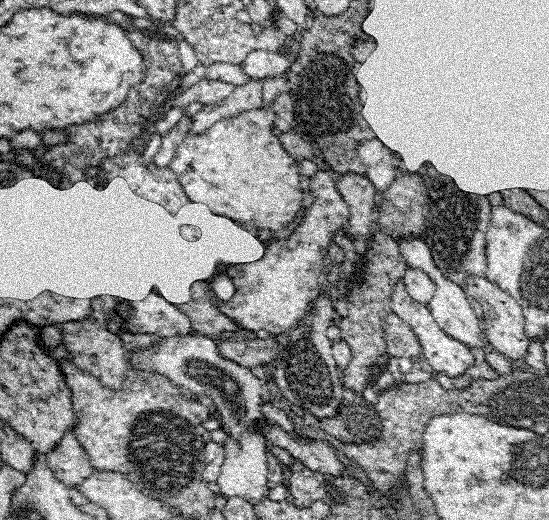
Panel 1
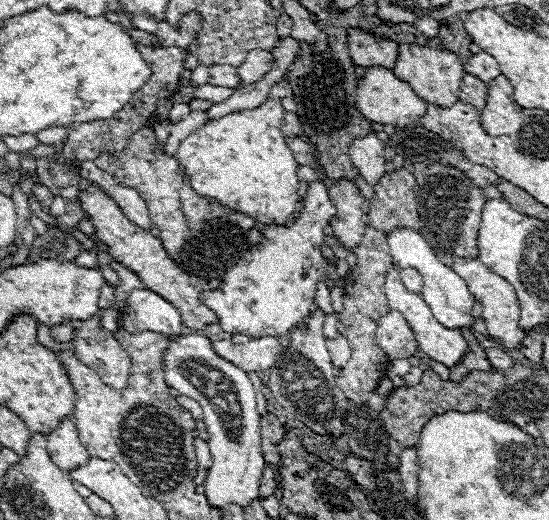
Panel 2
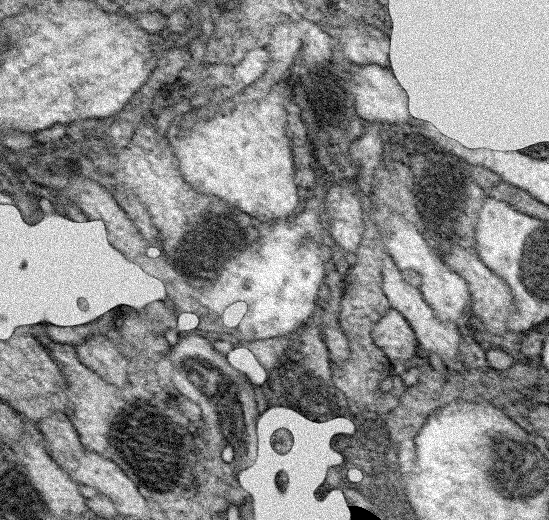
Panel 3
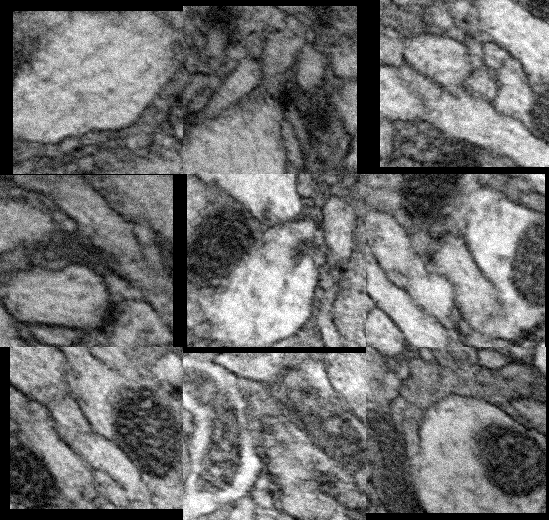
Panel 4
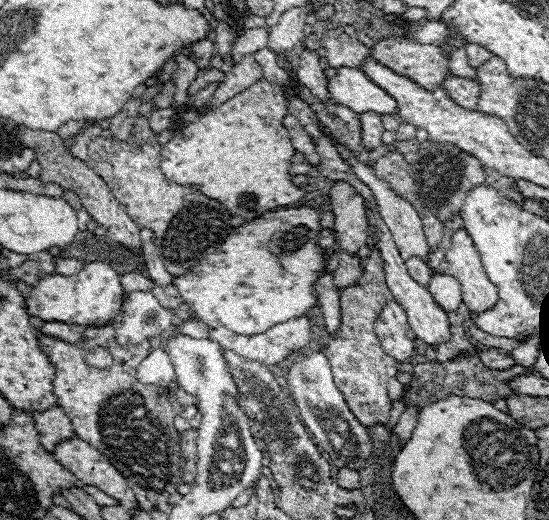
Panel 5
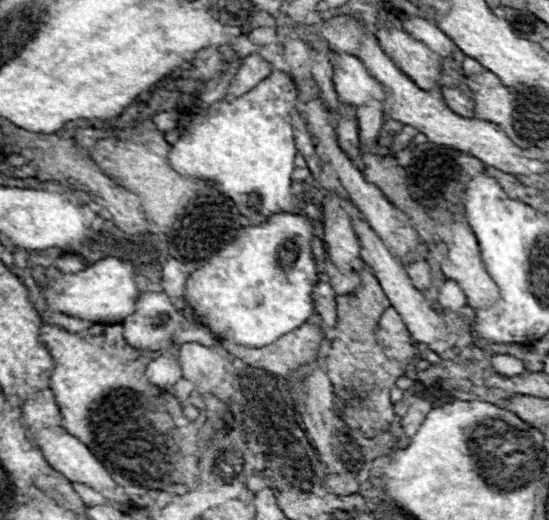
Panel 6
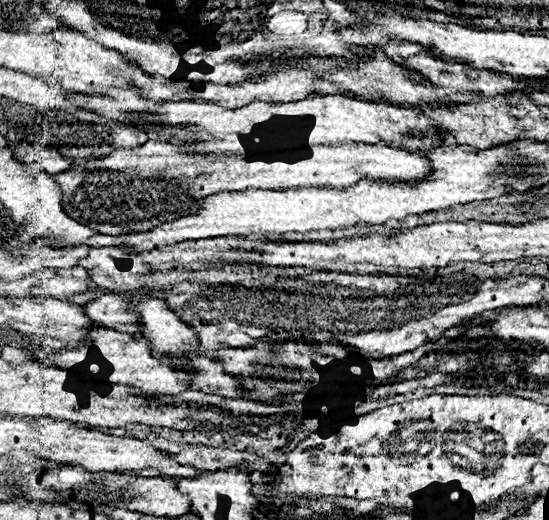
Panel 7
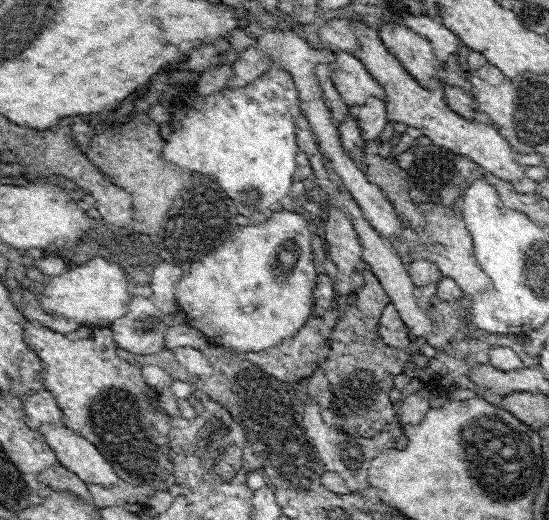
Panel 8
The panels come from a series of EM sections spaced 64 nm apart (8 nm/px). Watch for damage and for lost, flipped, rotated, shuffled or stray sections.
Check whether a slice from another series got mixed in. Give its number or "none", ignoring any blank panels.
7

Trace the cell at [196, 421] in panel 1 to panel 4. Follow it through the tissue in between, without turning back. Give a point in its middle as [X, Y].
[142, 414]

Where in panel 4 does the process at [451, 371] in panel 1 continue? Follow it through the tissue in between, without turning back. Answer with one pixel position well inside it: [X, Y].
[425, 333]

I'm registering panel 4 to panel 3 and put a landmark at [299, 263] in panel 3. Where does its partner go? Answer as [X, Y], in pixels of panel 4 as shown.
[298, 268]

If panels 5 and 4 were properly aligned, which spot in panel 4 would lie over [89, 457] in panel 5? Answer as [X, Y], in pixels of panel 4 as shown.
[99, 442]

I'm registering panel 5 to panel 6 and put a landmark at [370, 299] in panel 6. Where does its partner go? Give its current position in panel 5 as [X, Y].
[374, 290]

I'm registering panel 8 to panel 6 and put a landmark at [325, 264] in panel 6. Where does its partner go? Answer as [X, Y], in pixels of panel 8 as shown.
[326, 265]

